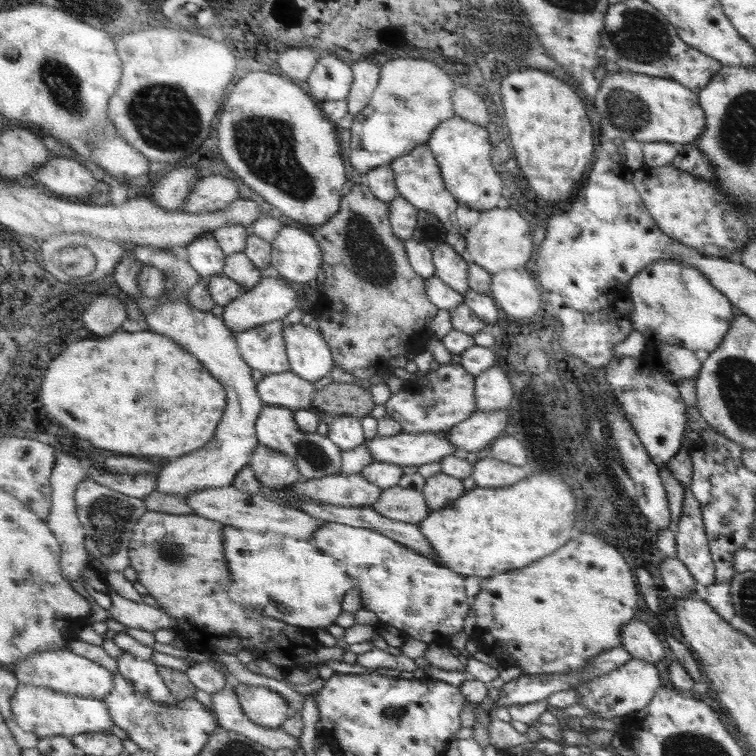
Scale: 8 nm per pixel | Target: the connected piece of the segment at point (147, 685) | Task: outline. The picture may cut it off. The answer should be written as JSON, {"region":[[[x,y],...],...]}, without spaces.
{"region":[[[123,650],[121,654],[117,654],[117,664],[119,664],[119,672],[131,684],[135,684],[135,688],[139,692],[149,694],[159,704],[175,704],[177,702],[177,698],[171,694],[171,688],[163,680],[159,666],[153,664],[151,660],[137,658],[135,654]]]}

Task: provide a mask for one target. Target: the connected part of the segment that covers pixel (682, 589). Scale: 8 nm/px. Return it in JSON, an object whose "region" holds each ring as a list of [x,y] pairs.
{"region":[[[665,556],[661,560],[661,564],[657,566],[657,570],[659,570],[659,576],[663,580],[663,590],[667,590],[673,598],[695,590],[693,588],[695,580],[689,576],[689,572],[685,570],[681,560],[677,560],[673,556]]]}

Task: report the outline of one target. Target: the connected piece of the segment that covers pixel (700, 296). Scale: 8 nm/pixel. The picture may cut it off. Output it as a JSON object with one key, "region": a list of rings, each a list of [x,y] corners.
{"region":[[[657,260],[651,266],[637,272],[627,284],[633,314],[625,316],[631,322],[633,332],[639,332],[647,346],[669,344],[685,348],[689,352],[707,352],[711,354],[723,336],[731,330],[731,322],[737,316],[729,300],[719,294],[699,272],[697,268],[685,266],[677,260]]]}

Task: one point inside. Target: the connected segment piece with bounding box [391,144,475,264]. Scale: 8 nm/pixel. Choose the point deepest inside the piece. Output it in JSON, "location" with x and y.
{"location":[420,179]}

